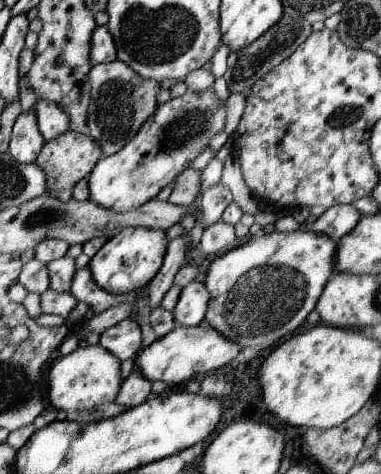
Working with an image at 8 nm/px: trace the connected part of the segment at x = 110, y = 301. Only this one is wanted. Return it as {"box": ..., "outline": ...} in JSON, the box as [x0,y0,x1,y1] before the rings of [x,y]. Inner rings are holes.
{"box":[68,266,141,314],"outline":[[[86,266],[75,270],[68,292],[77,302],[87,305],[90,308],[90,314],[94,314],[119,305],[135,304],[137,294],[141,290],[136,289],[134,292],[121,295],[105,292],[95,285],[90,270]]]}

